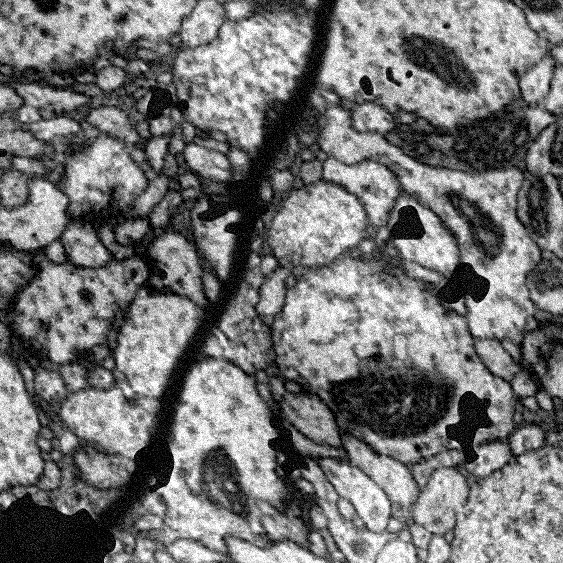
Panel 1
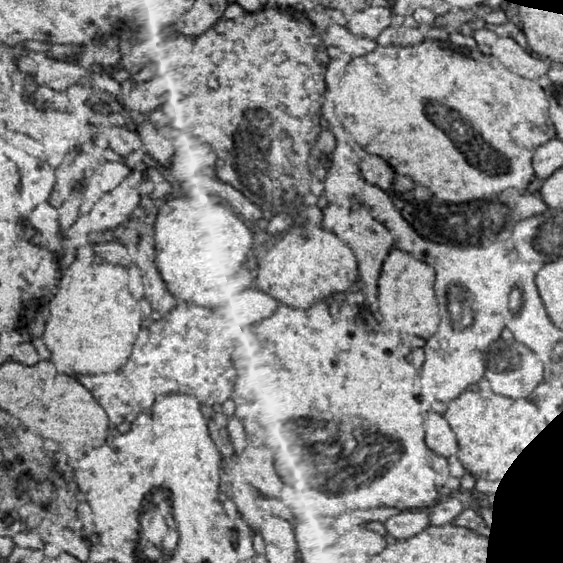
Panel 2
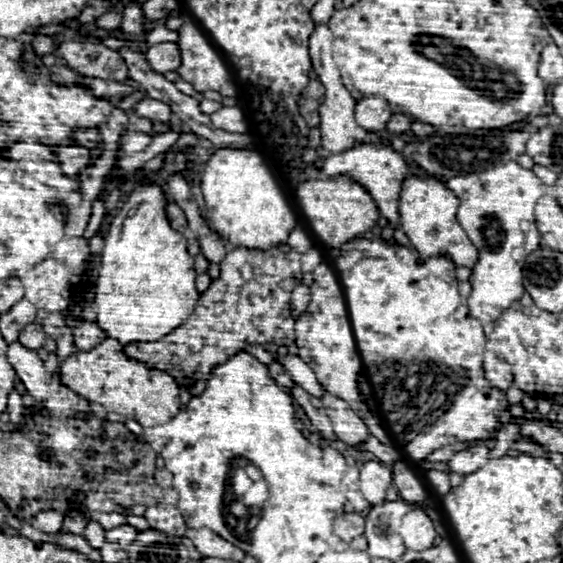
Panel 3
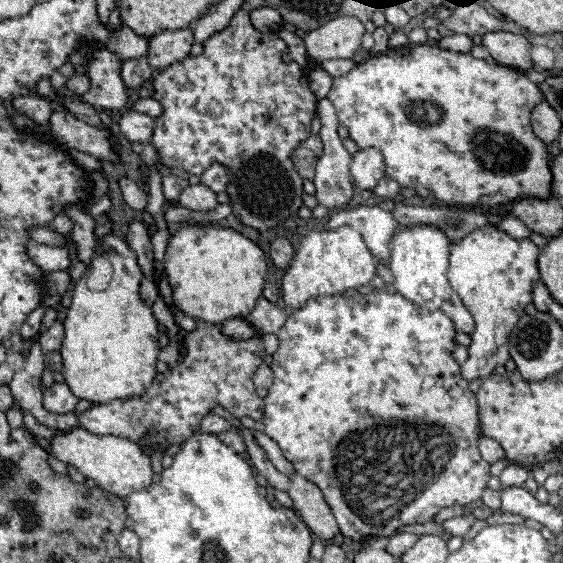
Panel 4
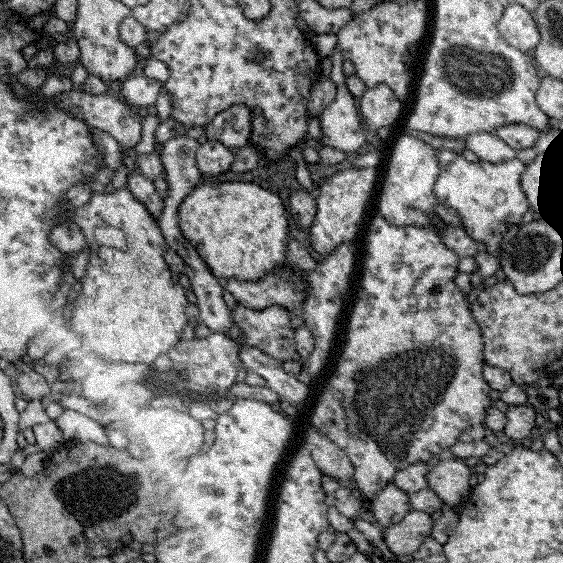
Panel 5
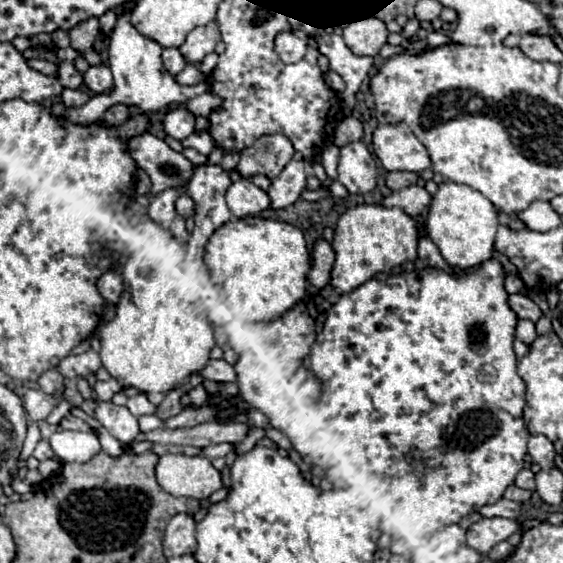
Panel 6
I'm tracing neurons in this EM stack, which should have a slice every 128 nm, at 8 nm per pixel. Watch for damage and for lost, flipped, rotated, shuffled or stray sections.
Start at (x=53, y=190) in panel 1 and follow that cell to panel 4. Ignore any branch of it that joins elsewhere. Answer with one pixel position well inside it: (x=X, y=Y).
(x=63, y=225)

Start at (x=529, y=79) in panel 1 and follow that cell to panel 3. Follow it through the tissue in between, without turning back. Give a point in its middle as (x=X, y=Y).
(x=552, y=68)

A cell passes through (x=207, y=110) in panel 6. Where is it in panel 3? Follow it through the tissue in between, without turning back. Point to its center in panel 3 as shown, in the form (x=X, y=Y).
(x=162, y=35)

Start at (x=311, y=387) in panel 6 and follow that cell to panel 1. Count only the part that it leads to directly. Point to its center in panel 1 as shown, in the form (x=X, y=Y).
(x=272, y=291)

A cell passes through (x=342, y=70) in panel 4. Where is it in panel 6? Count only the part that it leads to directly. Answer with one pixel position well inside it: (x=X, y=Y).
(x=354, y=69)

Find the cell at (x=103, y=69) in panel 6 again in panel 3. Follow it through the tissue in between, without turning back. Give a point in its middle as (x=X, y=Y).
(x=110, y=21)

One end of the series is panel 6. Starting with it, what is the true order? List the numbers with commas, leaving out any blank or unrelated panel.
6, 5, 4, 3, 2, 1

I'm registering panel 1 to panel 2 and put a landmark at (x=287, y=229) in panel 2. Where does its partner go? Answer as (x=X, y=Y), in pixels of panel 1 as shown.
(x=288, y=188)

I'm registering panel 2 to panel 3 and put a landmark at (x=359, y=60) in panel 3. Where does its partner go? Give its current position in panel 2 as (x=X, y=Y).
(x=367, y=115)

